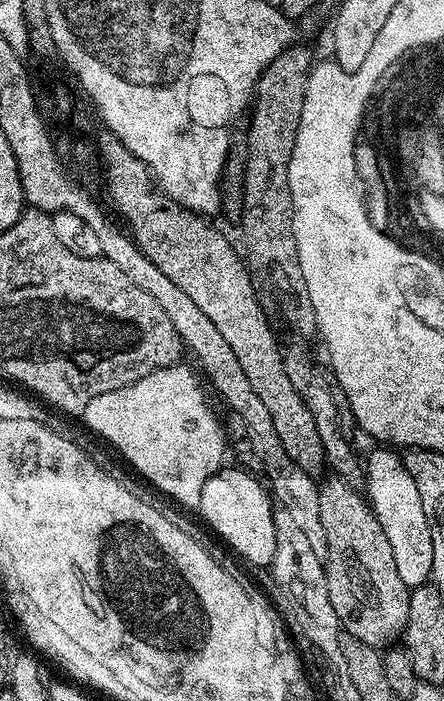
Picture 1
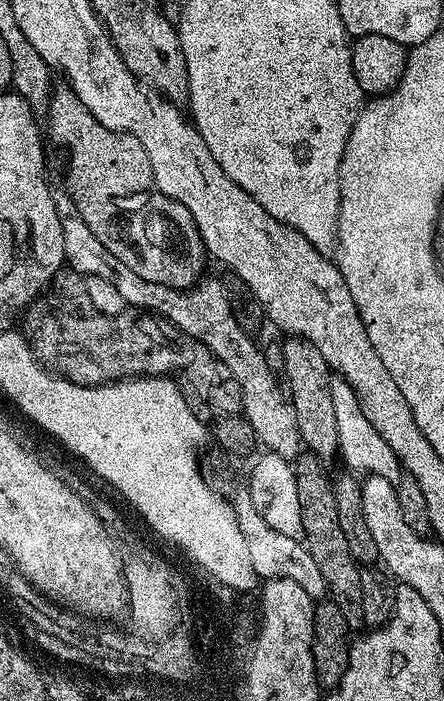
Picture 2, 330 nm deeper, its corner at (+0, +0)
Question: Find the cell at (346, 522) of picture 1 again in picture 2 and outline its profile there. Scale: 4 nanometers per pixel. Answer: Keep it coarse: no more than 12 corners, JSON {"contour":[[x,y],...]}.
{"contour":[[280,344],[298,434],[307,451],[339,453],[333,377],[318,346]]}

